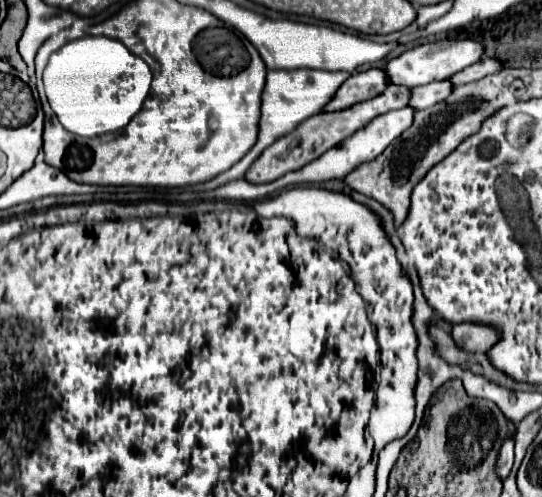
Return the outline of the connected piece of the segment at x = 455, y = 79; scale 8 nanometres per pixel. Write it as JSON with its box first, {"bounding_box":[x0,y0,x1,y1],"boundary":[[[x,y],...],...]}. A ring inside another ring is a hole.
{"bounding_box":[449,58,501,86],"boundary":[[[481,58],[477,64],[471,64],[467,68],[463,68],[461,72],[453,74],[449,78],[449,82],[453,86],[459,86],[459,84],[469,84],[469,82],[475,82],[475,80],[481,80],[485,78],[487,74],[493,74],[501,68],[501,64],[497,60],[491,60],[491,58]]]}

